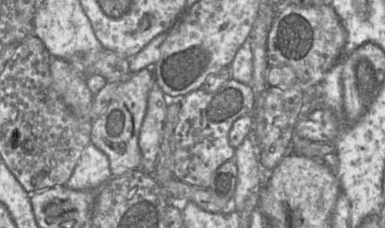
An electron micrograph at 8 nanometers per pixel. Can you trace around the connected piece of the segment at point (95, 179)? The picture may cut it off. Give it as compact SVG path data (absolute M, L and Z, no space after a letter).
M89 143L67 183L72 190L99 190L112 177L108 157Z

